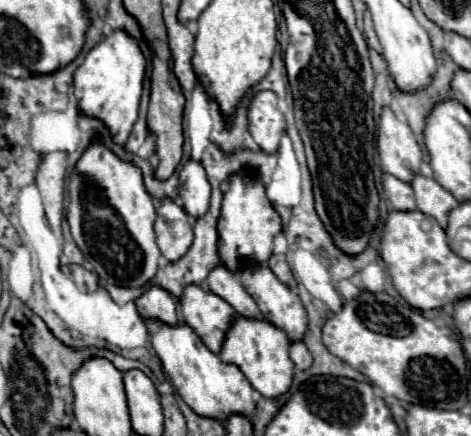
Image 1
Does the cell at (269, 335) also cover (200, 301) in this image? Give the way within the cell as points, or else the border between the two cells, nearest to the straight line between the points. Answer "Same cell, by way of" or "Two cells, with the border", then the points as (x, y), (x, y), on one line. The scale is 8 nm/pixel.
Two cells, with the border (219, 355), (221, 348), (223, 347), (223, 342), (225, 341), (227, 332), (229, 331), (229, 328), (233, 325), (233, 322), (235, 322), (236, 315)

